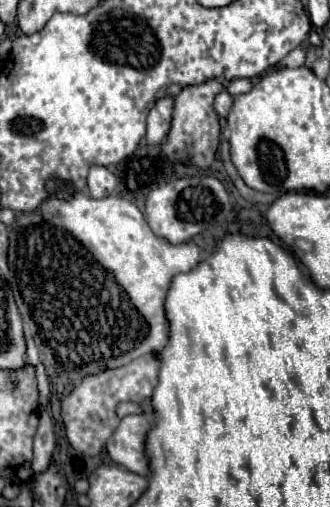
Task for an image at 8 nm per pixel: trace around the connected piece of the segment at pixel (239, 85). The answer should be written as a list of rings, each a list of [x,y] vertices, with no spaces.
[[[234,79],[228,85],[230,95],[240,95],[240,93],[248,93],[248,91],[250,91],[250,79]]]

